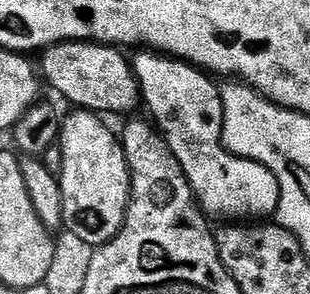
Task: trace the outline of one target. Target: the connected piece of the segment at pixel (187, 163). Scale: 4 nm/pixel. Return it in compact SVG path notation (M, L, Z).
M141 50L137 57L132 57L131 67L137 76L137 85L141 88L141 99L144 107L149 107L148 115L155 121L157 128L164 136L171 154L193 187L193 195L206 217L221 222L265 222L276 213L279 206L279 182L267 166L242 156L232 156L221 143L220 120L223 118L223 102L220 87L212 84L210 77L202 69L195 68L186 60L178 60L152 50Z

